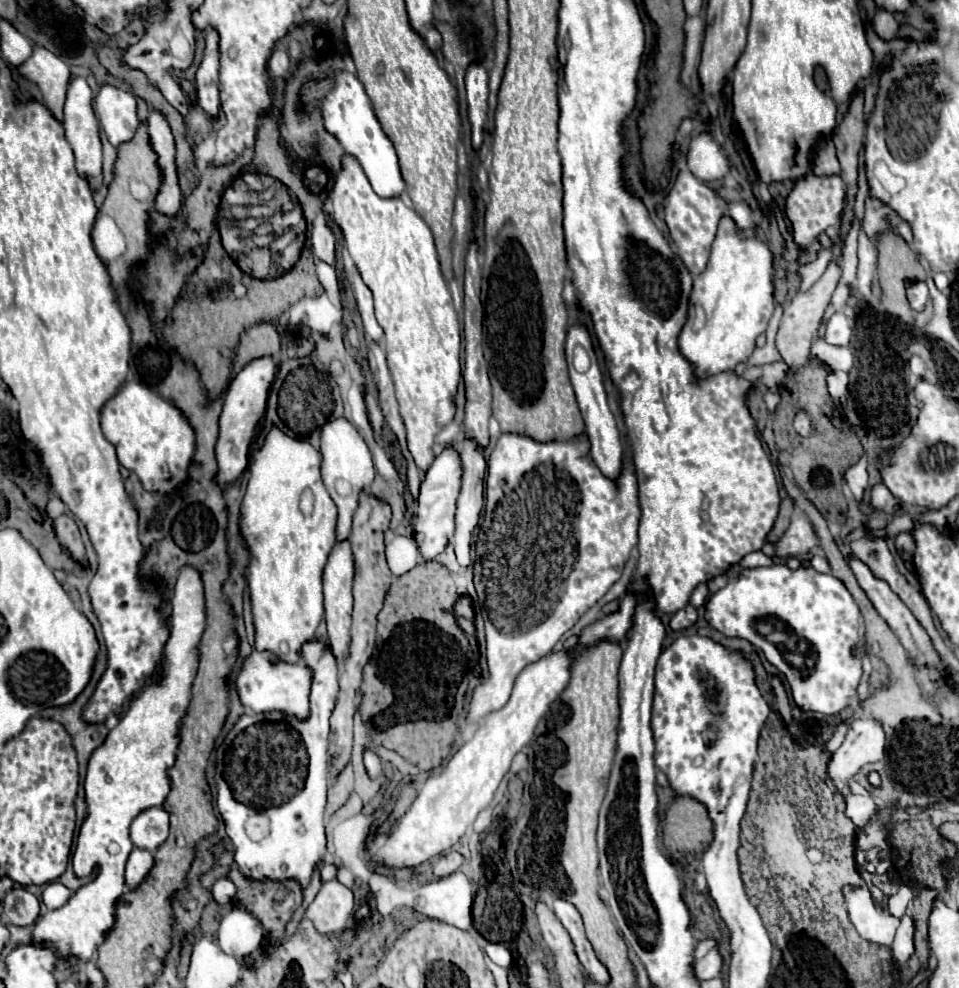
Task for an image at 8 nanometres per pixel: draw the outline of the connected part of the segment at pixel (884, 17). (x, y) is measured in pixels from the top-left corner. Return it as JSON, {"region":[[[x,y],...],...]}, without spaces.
{"region":[[[877,8],[877,14],[873,18],[873,28],[879,34],[879,38],[883,38],[883,40],[891,40],[897,34],[897,22],[895,22],[893,14],[883,8]]]}

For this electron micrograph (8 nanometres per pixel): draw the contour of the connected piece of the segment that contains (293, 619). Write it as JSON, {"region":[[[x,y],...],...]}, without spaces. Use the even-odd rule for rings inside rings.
{"region":[[[273,428],[261,450],[251,458],[251,478],[247,484],[247,494],[241,504],[241,534],[251,548],[251,562],[247,568],[247,582],[251,592],[251,610],[255,624],[255,650],[273,652],[279,660],[289,664],[301,662],[301,648],[309,640],[315,640],[317,626],[323,620],[323,568],[327,564],[329,552],[333,550],[337,506],[329,496],[321,480],[321,454],[305,440],[289,438],[281,430]],[[305,490],[313,494],[313,510],[305,514],[299,506]]]}

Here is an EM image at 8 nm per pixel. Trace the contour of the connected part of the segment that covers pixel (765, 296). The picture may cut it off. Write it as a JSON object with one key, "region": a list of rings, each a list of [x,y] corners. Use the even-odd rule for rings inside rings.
{"region":[[[721,218],[717,238],[711,246],[711,260],[699,276],[693,280],[693,292],[689,296],[687,322],[679,334],[679,352],[693,364],[697,380],[705,380],[719,372],[733,370],[739,362],[747,362],[755,350],[755,340],[767,330],[771,314],[775,310],[773,300],[773,256],[769,246],[761,238],[741,238],[731,218]]]}

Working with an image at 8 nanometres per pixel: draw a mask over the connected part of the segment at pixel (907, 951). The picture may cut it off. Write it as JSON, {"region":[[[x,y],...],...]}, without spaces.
{"region":[[[905,914],[901,918],[901,932],[897,932],[895,942],[891,944],[893,950],[893,960],[897,964],[905,964],[913,952],[915,952],[915,942],[913,942],[913,934],[915,934],[915,922],[911,914]]]}

